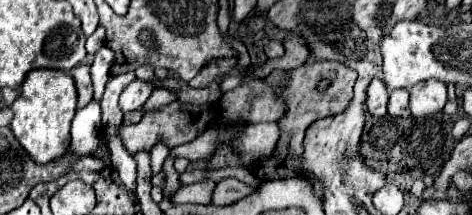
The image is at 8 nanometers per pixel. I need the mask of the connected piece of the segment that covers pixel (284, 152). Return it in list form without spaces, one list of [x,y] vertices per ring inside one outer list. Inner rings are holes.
[[[318,61],[318,63],[306,63],[306,65],[302,65],[298,69],[292,69],[292,71],[286,71],[286,73],[284,71],[274,71],[272,75],[266,77],[266,83],[274,89],[274,93],[278,97],[284,97],[284,103],[286,103],[284,117],[280,117],[276,121],[278,127],[280,127],[280,139],[278,139],[274,151],[268,157],[246,165],[246,169],[250,169],[256,177],[266,179],[266,181],[268,179],[282,179],[282,177],[304,177],[312,185],[314,195],[318,199],[324,199],[320,179],[302,169],[302,141],[304,141],[306,129],[314,121],[330,117],[330,115],[338,115],[348,107],[348,103],[352,101],[352,95],[354,95],[356,71],[352,71],[346,65],[340,65],[336,61]],[[324,79],[330,81],[330,85],[326,89],[320,89],[318,85]],[[282,81],[286,81],[286,85],[282,85]]]

